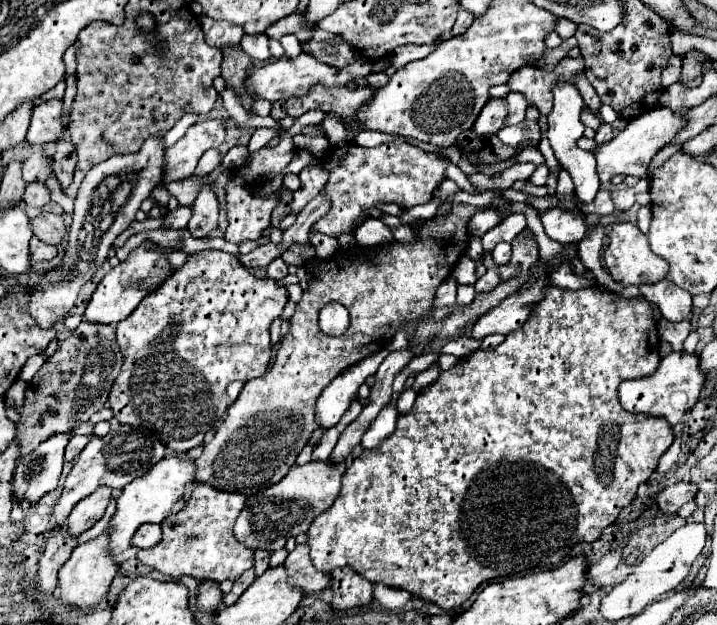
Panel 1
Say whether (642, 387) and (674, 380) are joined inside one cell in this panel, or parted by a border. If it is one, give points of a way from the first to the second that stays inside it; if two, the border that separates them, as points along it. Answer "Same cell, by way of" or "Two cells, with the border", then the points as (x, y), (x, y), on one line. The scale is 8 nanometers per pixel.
Same cell, by way of (658, 382)

